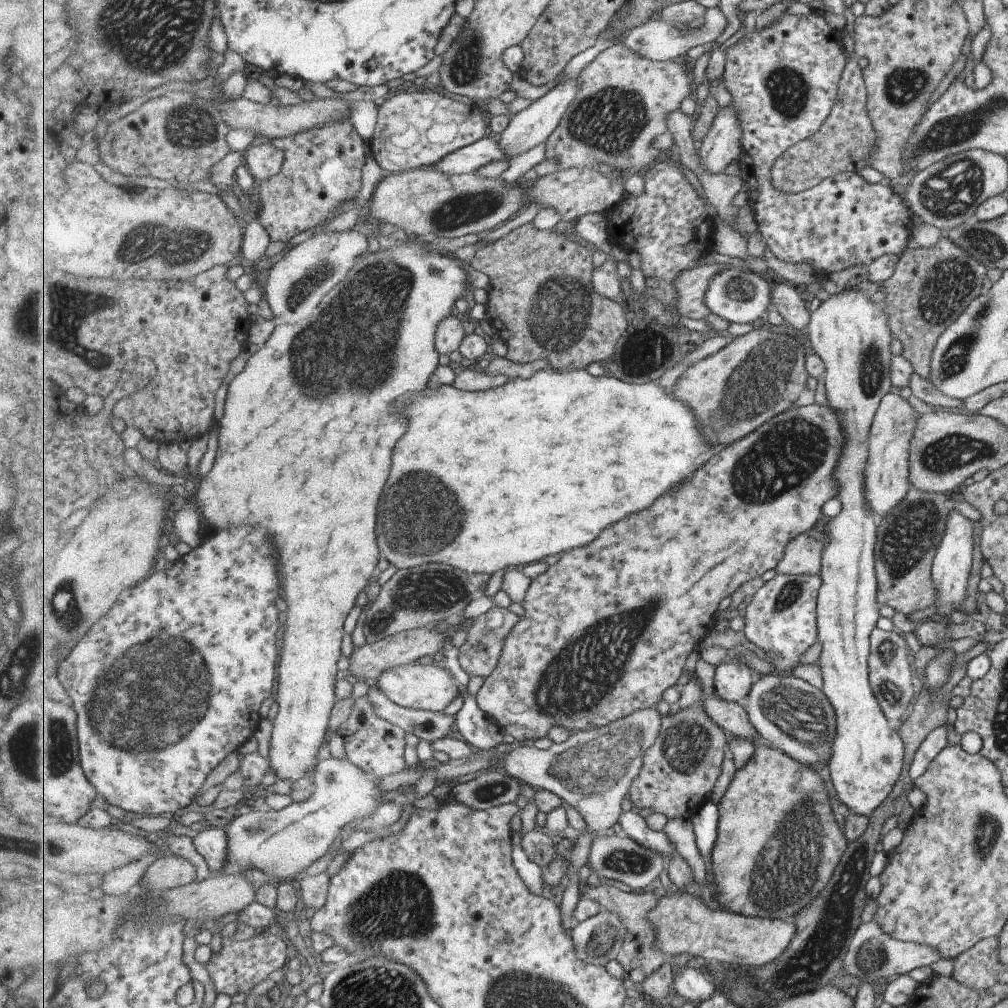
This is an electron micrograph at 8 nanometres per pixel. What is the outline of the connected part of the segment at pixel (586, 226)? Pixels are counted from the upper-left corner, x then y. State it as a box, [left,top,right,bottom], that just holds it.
[576,212,612,258]

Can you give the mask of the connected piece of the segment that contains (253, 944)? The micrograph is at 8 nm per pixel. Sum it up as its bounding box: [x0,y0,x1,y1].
[205,931,291,997]

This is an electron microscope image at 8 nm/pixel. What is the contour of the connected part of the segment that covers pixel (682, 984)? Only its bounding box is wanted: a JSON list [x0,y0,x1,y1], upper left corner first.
[671,956,718,1006]

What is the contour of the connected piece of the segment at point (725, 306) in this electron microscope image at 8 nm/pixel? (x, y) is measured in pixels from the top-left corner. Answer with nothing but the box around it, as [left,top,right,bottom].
[706,267,774,323]

